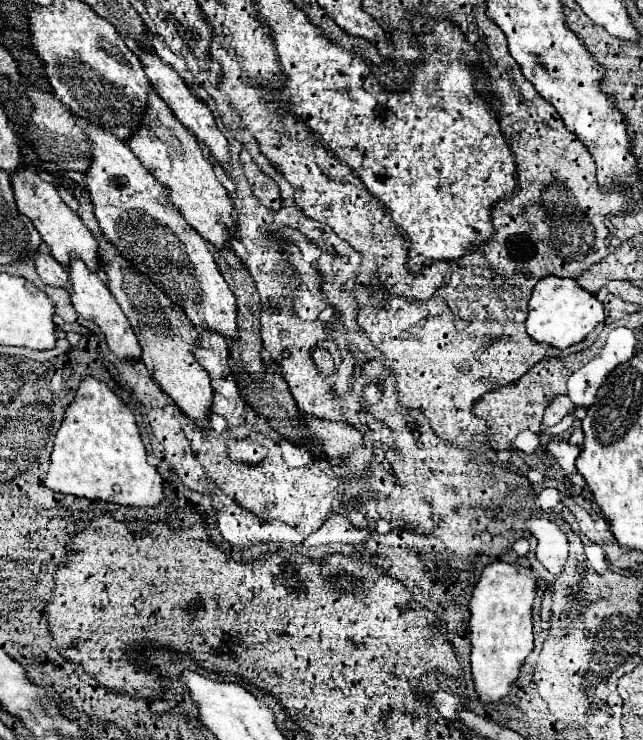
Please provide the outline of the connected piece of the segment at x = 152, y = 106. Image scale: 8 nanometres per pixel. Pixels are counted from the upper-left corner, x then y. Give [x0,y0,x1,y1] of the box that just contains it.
[129,94,237,248]

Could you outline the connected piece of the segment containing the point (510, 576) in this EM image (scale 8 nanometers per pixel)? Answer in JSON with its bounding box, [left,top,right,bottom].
[469,562,537,704]

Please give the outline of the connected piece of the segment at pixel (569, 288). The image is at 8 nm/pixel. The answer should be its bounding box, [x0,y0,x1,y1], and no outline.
[527,276,605,348]

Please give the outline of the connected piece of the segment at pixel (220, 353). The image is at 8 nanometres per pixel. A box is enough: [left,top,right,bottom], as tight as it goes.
[195,332,229,378]

